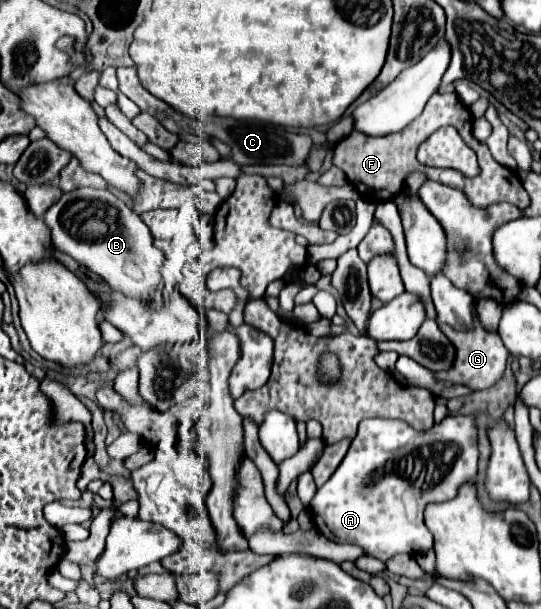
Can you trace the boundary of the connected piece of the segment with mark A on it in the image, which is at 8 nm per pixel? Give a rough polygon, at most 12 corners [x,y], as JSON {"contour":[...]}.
{"contour":[[472,416],[366,418],[308,508],[390,560],[476,478]]}

